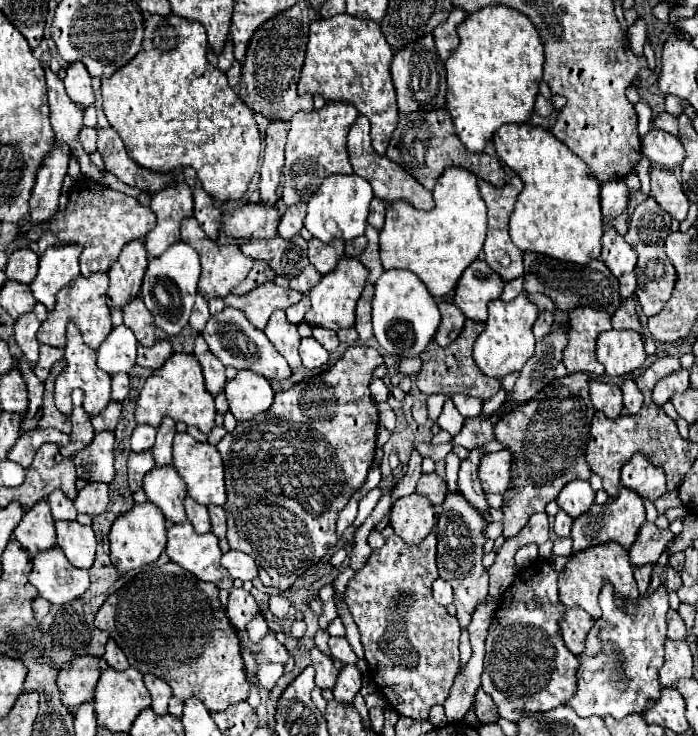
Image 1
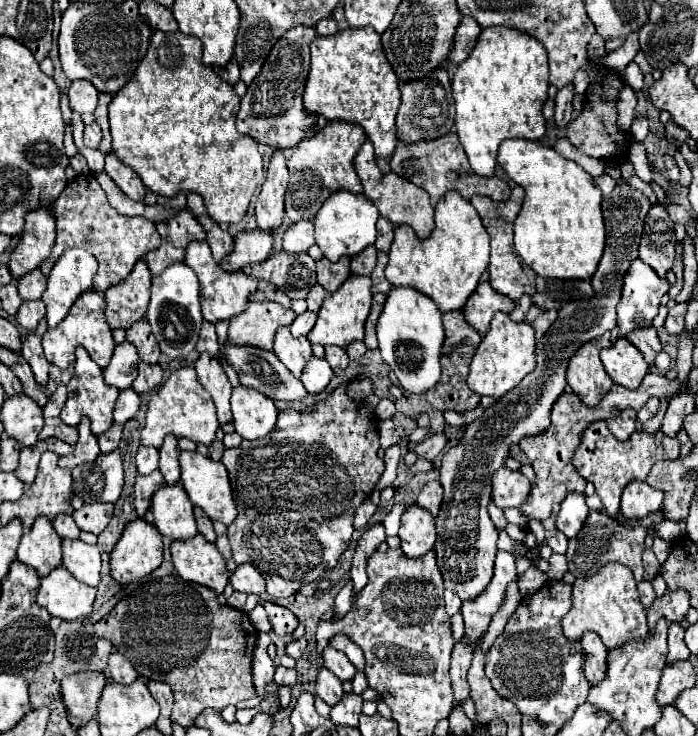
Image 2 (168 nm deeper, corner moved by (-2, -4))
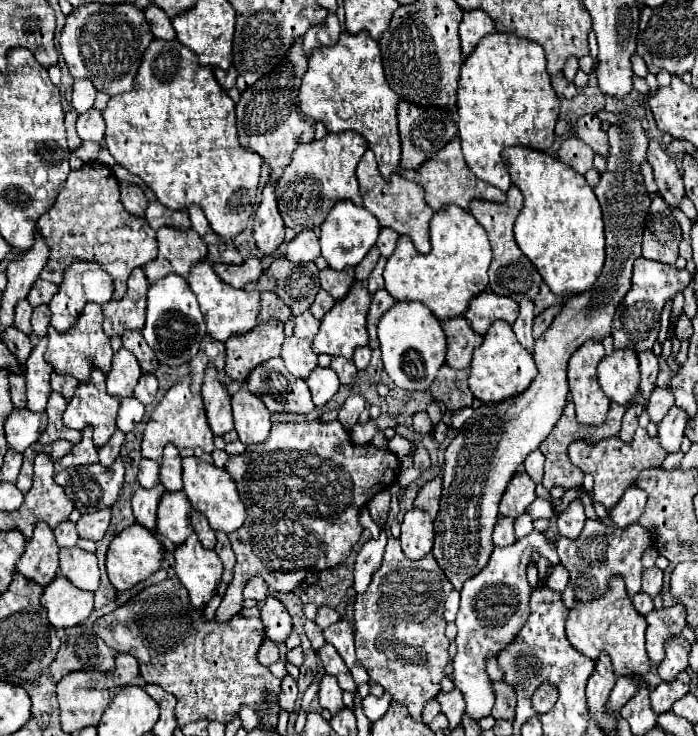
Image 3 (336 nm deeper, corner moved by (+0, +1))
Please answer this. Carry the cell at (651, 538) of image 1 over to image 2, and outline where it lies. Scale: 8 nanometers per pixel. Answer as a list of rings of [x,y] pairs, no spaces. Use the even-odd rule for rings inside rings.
[[[651,549],[643,551],[643,565],[645,565],[645,579],[651,581],[657,575],[657,567],[659,567],[659,561]]]

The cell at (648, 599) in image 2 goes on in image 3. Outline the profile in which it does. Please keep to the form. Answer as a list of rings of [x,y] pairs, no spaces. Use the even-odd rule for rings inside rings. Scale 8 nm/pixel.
[[[645,592],[635,594],[635,596],[631,598],[631,602],[633,602],[633,608],[635,608],[641,616],[645,616],[645,614],[649,614],[649,612],[653,610],[653,600],[651,600]]]

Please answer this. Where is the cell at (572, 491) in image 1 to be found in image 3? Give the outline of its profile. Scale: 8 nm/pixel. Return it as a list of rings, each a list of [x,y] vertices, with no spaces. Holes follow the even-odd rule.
[[[573,500],[561,514],[557,514],[557,530],[559,536],[565,538],[577,538],[585,526],[585,512],[581,500]]]

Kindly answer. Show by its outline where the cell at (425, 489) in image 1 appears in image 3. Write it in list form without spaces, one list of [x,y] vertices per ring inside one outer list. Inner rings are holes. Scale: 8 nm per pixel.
[[[435,478],[435,480],[427,482],[427,484],[419,490],[419,494],[417,494],[417,498],[415,498],[415,508],[421,508],[421,510],[429,512],[431,518],[435,518],[435,516],[437,516],[437,510],[439,510],[441,488],[443,488],[443,486],[441,486],[441,478]]]

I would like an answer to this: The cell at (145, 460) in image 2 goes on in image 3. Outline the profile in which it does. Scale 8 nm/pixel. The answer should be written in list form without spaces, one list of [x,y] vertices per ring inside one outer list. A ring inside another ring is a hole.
[[[143,458],[141,464],[139,464],[139,484],[149,490],[149,488],[153,488],[157,482],[159,482],[159,464]]]

